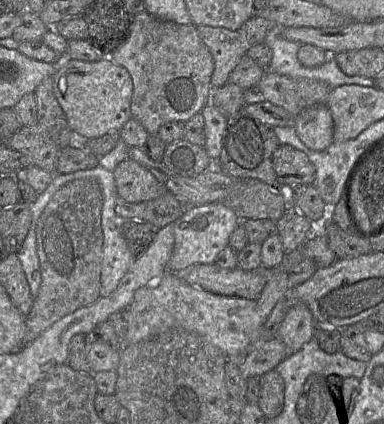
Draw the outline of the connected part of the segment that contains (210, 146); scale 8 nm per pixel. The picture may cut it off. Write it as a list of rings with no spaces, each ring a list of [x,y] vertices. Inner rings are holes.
[[[210,94],[201,112],[205,120],[205,149],[209,157],[215,162],[221,154],[228,118],[212,104]]]

